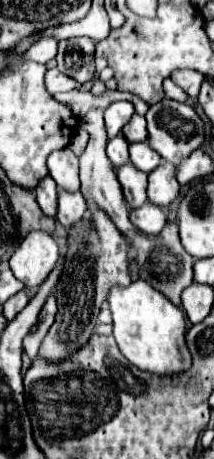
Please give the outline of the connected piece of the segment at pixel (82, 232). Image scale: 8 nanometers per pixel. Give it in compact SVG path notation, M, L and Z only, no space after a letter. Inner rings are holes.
M90 204L88 216L68 230L68 246L62 254L62 274L56 284L58 314L56 322L52 324L40 346L38 354L42 358L66 358L70 356L70 352L76 352L78 348L82 348L82 344L86 344L96 326L96 318L102 308L102 302L108 296L108 290L114 284L132 282L128 268L128 248L130 246L124 234L96 204Z

